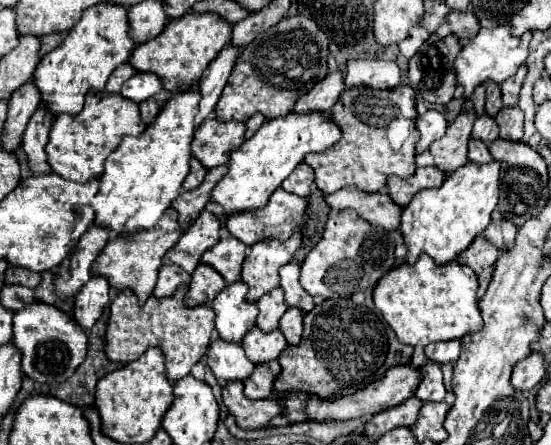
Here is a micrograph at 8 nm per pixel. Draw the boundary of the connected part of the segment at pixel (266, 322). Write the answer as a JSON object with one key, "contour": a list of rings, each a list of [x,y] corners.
{"contour":[[[278,287],[270,293],[266,293],[264,297],[260,297],[256,301],[260,313],[258,313],[258,319],[256,319],[256,325],[262,329],[262,331],[272,331],[278,327],[278,321],[280,317],[284,315],[284,311],[288,309],[288,305],[284,305],[284,291]]]}

